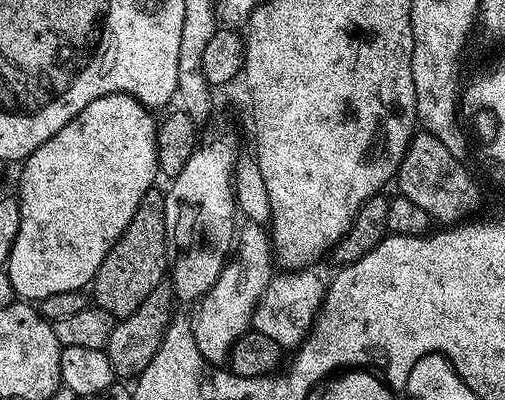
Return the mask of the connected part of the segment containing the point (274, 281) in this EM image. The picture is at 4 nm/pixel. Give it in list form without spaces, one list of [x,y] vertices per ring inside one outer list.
[[[319,262],[310,268],[287,270],[282,274],[272,275],[253,310],[251,328],[265,334],[265,338],[273,338],[273,342],[277,342],[283,350],[298,348],[310,334],[331,286],[331,280],[335,277],[336,269],[326,268],[325,265],[326,263]]]

